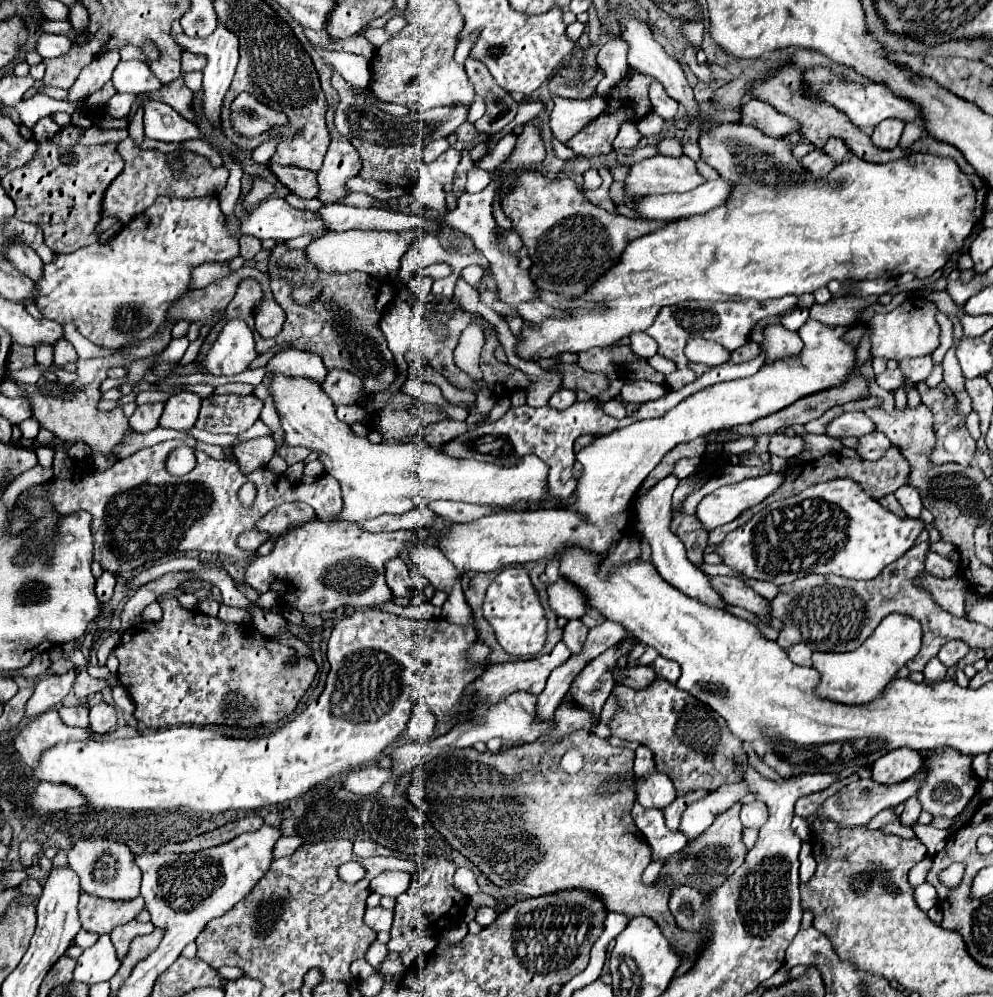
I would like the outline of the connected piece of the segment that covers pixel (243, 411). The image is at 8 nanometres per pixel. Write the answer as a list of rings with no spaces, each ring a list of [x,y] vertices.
[[[254,394],[210,396],[202,400],[196,428],[212,434],[240,434],[260,418],[262,408],[264,402]]]

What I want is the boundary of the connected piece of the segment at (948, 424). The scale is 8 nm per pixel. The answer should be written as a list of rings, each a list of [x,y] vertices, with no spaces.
[[[918,382],[916,388],[918,388],[918,394],[922,398],[922,404],[928,406],[928,410],[934,414],[934,430],[936,430],[938,440],[936,440],[936,448],[932,452],[932,462],[936,462],[936,464],[956,462],[956,464],[968,466],[972,462],[974,452],[976,452],[976,442],[964,424],[964,414],[956,412],[958,400],[956,400],[954,392],[944,382],[940,382],[936,388],[930,388],[924,382]]]

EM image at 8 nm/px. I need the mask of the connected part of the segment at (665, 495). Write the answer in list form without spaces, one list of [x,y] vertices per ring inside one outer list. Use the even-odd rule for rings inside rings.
[[[666,476],[662,478],[658,484],[654,484],[652,488],[648,488],[646,492],[642,492],[640,496],[636,496],[634,502],[634,512],[636,512],[636,534],[646,540],[652,546],[652,564],[654,568],[660,572],[660,576],[668,582],[674,584],[678,590],[686,592],[688,596],[694,596],[698,600],[702,600],[704,604],[710,606],[718,606],[722,608],[722,598],[714,592],[714,588],[708,582],[708,576],[702,574],[686,556],[686,548],[682,544],[682,540],[670,530],[672,524],[672,492],[678,486],[678,478],[676,476]]]

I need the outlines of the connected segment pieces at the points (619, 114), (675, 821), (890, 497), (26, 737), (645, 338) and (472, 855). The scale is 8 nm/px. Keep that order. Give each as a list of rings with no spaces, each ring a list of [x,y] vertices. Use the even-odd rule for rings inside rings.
[[[630,70],[628,76],[622,82],[618,82],[614,86],[614,90],[610,92],[610,96],[608,96],[608,108],[596,120],[592,120],[586,128],[582,128],[574,138],[570,138],[566,142],[566,146],[570,150],[574,150],[576,156],[586,156],[586,158],[608,154],[612,150],[612,142],[614,142],[614,138],[618,134],[620,124],[624,120],[634,120],[636,122],[636,120],[644,118],[652,110],[652,104],[648,100],[648,84],[650,82],[652,82],[652,78],[648,78],[646,74]]]
[[[694,790],[694,792],[688,792],[686,796],[680,796],[676,798],[666,810],[664,810],[664,818],[666,818],[666,828],[668,830],[678,830],[680,828],[680,818],[682,818],[682,812],[686,806],[694,804],[696,800],[700,798],[706,798],[706,790]]]
[[[886,494],[886,496],[884,496],[884,498],[880,498],[880,500],[878,500],[878,502],[880,502],[880,504],[882,504],[882,506],[884,506],[884,508],[890,508],[890,510],[892,510],[892,512],[898,512],[898,514],[900,514],[901,518],[906,516],[906,514],[904,512],[904,508],[902,508],[902,506],[900,506],[900,502],[898,502],[898,500],[896,500],[896,496],[894,496],[894,494]]]
[[[50,710],[38,718],[34,718],[30,724],[26,724],[18,736],[14,738],[14,746],[22,760],[34,768],[34,764],[40,762],[42,752],[60,744],[60,742],[82,742],[82,740],[92,740],[96,732],[90,728],[72,728],[66,726],[58,710]]]
[[[636,332],[630,336],[630,348],[632,348],[632,352],[636,356],[642,356],[646,360],[652,358],[656,354],[656,350],[658,350],[656,342],[644,332]]]
[[[576,732],[574,736],[570,736],[570,738],[566,738],[566,740],[558,740],[558,744],[538,744],[538,742],[534,742],[534,744],[522,744],[522,746],[516,746],[516,748],[510,748],[510,750],[504,750],[504,752],[496,752],[496,754],[492,754],[492,752],[476,752],[474,748],[446,752],[446,754],[434,758],[434,760],[430,760],[430,762],[418,766],[418,770],[412,772],[412,784],[408,786],[408,796],[410,796],[410,800],[418,806],[418,810],[430,818],[430,822],[434,824],[434,828],[450,842],[450,846],[452,846],[454,850],[458,850],[462,856],[466,856],[484,876],[488,876],[488,878],[490,878],[496,886],[500,886],[500,888],[512,888],[514,892],[520,892],[520,894],[524,894],[524,896],[542,896],[542,894],[552,894],[552,892],[560,892],[560,890],[568,890],[568,888],[586,888],[586,890],[594,890],[594,894],[598,894],[598,896],[604,900],[604,904],[606,904],[606,908],[608,908],[610,912],[622,912],[622,914],[626,914],[628,918],[634,918],[634,916],[648,916],[648,918],[652,918],[652,920],[660,926],[660,930],[664,932],[664,936],[666,936],[666,940],[670,942],[670,946],[680,954],[680,966],[678,966],[676,972],[674,972],[674,976],[676,976],[676,974],[688,972],[690,966],[694,964],[694,956],[696,956],[696,952],[698,952],[698,948],[700,948],[700,934],[698,934],[698,932],[690,934],[690,932],[682,932],[682,930],[676,928],[674,916],[672,916],[670,910],[668,910],[668,896],[670,896],[670,890],[674,888],[674,884],[690,884],[690,886],[694,886],[694,888],[698,888],[698,890],[716,888],[718,884],[722,884],[722,880],[726,880],[730,874],[736,872],[736,868],[740,868],[740,866],[744,864],[744,856],[746,856],[748,848],[746,848],[744,842],[742,842],[742,828],[744,828],[742,822],[740,822],[740,808],[742,808],[742,802],[736,802],[736,804],[734,804],[732,808],[728,808],[726,812],[720,812],[720,814],[716,816],[714,824],[708,826],[706,832],[702,832],[702,836],[698,836],[692,844],[688,844],[680,854],[672,856],[670,864],[666,864],[666,868],[664,868],[664,872],[662,872],[662,874],[668,874],[668,876],[670,876],[670,880],[668,880],[668,884],[666,884],[664,888],[658,888],[658,886],[644,886],[640,876],[642,876],[644,868],[650,864],[650,854],[652,854],[652,850],[650,850],[646,838],[642,836],[642,832],[638,832],[638,828],[636,828],[636,824],[634,824],[634,820],[632,820],[632,816],[630,816],[630,810],[632,810],[632,804],[634,804],[634,790],[630,788],[630,786],[634,786],[632,764],[634,764],[634,750],[628,750],[628,748],[612,748],[606,740],[598,738],[596,734]],[[612,776],[618,776],[624,788],[618,790],[618,792],[612,792],[612,794],[600,794],[600,792],[596,792],[594,786],[604,784],[604,782],[610,780]]]

